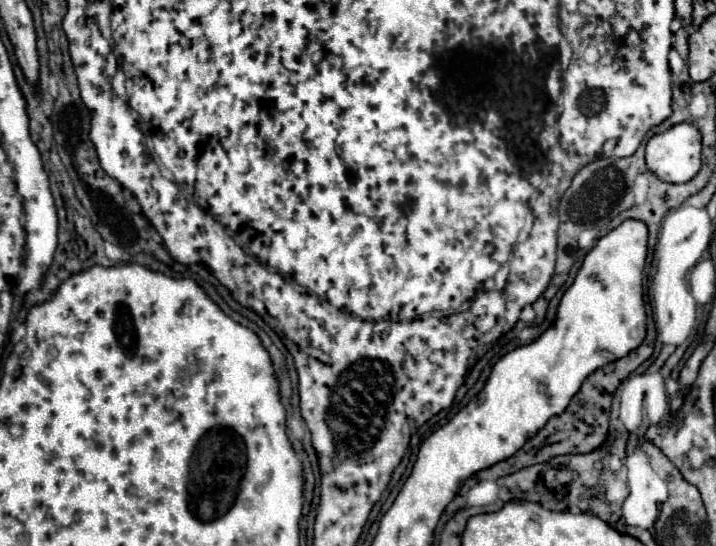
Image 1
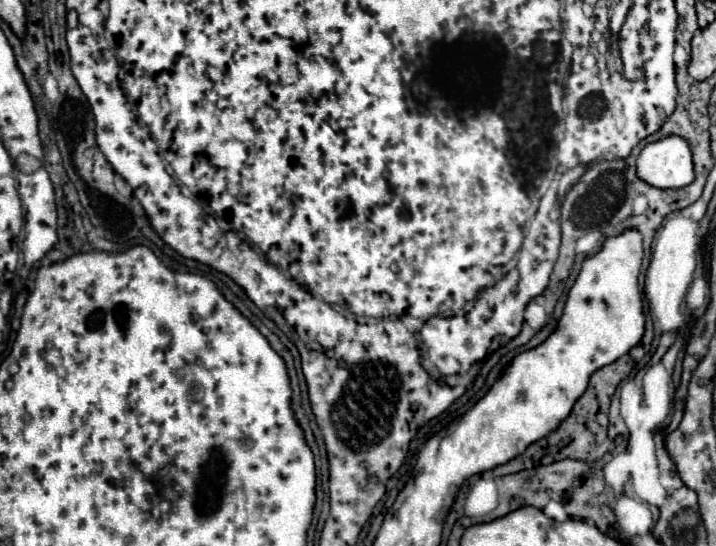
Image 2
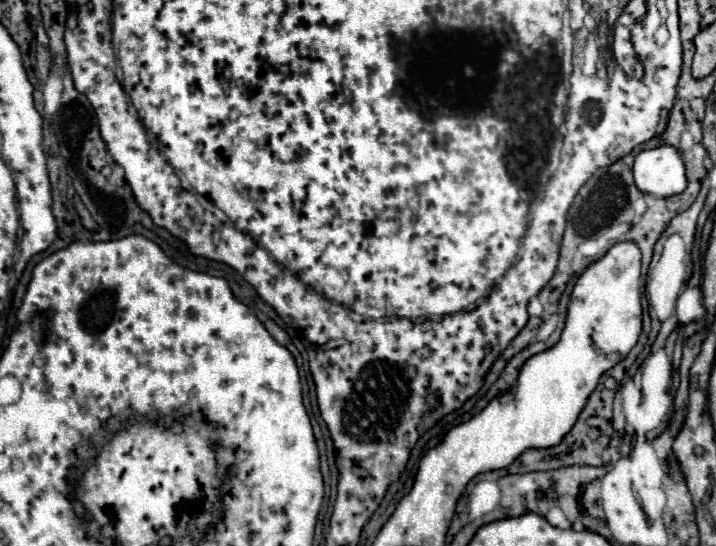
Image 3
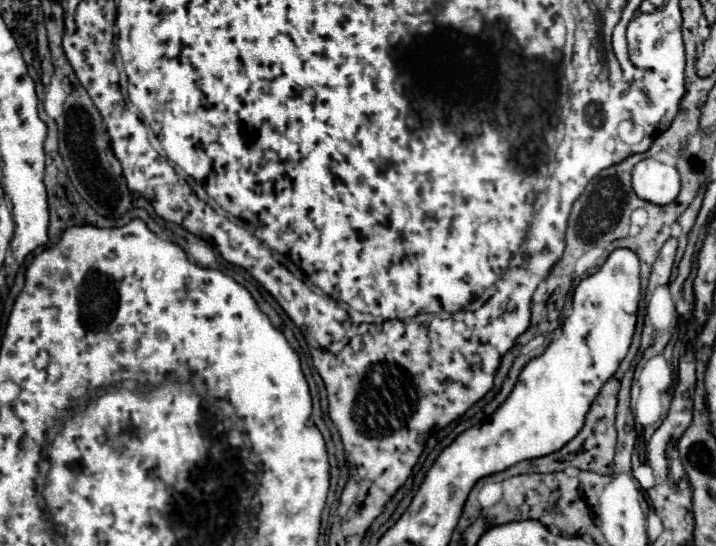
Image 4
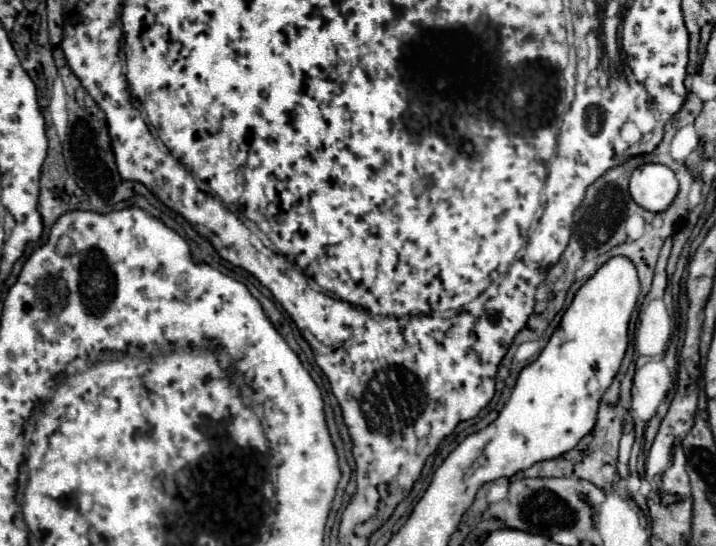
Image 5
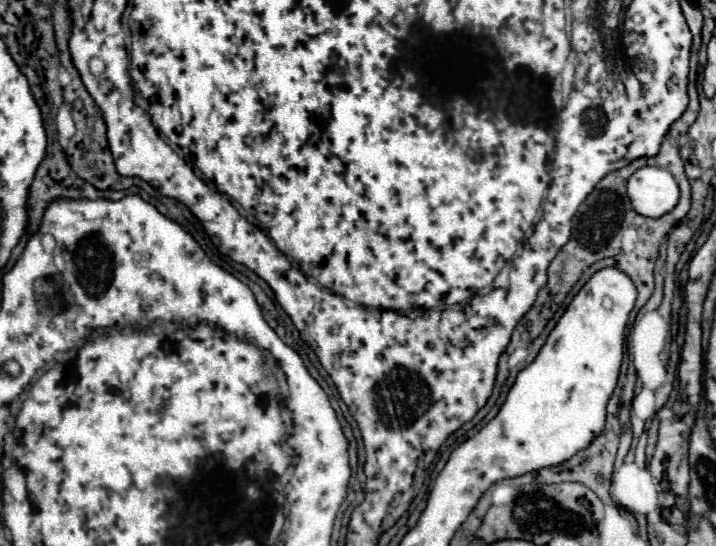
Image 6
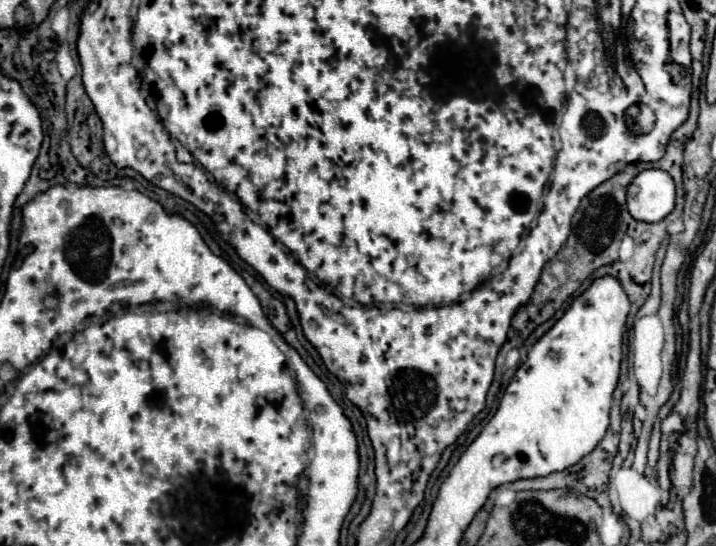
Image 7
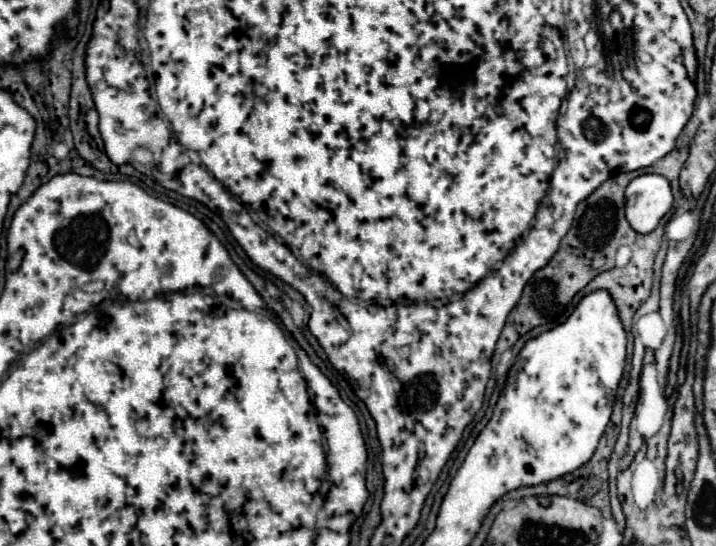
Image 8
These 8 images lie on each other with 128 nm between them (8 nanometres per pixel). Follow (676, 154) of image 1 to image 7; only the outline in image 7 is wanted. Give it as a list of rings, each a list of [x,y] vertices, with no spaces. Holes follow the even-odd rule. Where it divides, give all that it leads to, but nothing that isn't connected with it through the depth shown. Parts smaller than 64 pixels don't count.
[[[644,170],[628,186],[628,212],[634,220],[654,224],[674,210],[674,180],[664,170]]]

